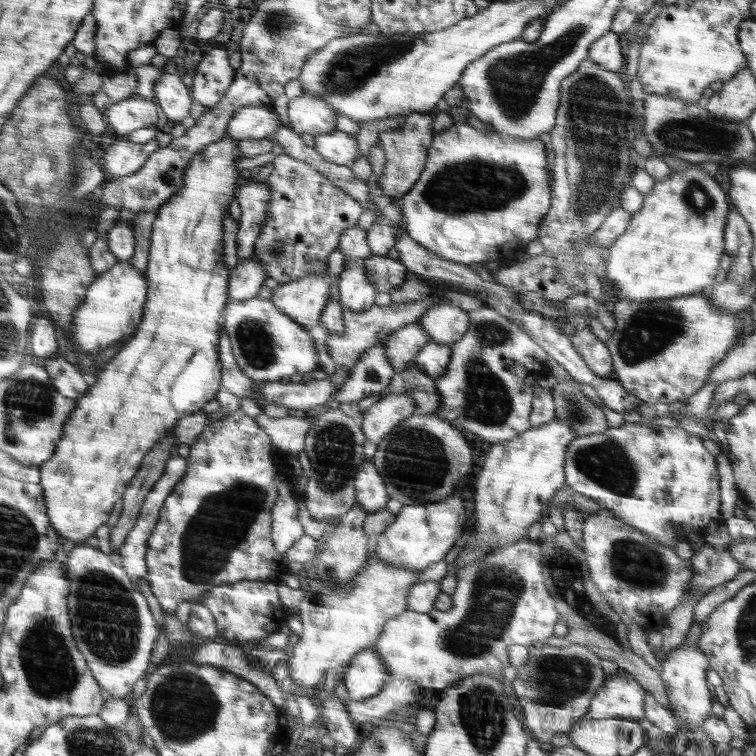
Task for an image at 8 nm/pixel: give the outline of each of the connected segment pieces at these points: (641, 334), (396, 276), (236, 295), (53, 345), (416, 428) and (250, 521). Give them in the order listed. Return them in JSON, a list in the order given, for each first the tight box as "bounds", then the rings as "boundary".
[{"bounds":[605,291,748,404],"boundary":[[[706,291],[652,301],[624,299],[616,302],[611,310],[615,316],[616,327],[605,343],[612,357],[612,366],[615,368],[614,378],[626,391],[648,404],[686,401],[705,385],[708,374],[714,370],[718,362],[724,360],[726,352],[748,333],[746,312],[728,313],[716,309],[708,301]]]},{"bounds":[364,256,409,292],"boundary":[[[371,256],[364,260],[366,275],[372,279],[376,292],[392,292],[406,280],[409,272],[399,259],[384,256]]]},{"bounds":[228,255,266,300],"boundary":[[[254,255],[250,256],[230,271],[228,299],[246,300],[256,296],[266,279],[266,269]]]},{"bounds":[30,317,62,358],"boundary":[[[38,317],[34,321],[33,334],[30,335],[31,355],[40,356],[40,358],[52,357],[62,350],[59,331],[54,327],[54,322],[48,318]]]},{"bounds":[374,413,473,505],"boundary":[[[435,413],[405,418],[377,446],[374,465],[384,480],[388,496],[403,505],[444,500],[473,466],[473,448],[462,431]]]},{"bounds":[145,407,291,614],"boundary":[[[240,407],[232,414],[223,417],[216,417],[199,435],[198,438],[190,446],[190,456],[187,459],[186,475],[182,481],[175,487],[170,496],[164,501],[164,506],[159,515],[158,523],[147,540],[147,551],[145,561],[147,566],[147,581],[152,589],[152,593],[160,602],[160,606],[164,613],[176,614],[176,608],[180,603],[199,601],[212,588],[221,586],[222,584],[233,584],[246,580],[260,581],[278,581],[284,578],[288,570],[291,570],[291,564],[282,553],[276,552],[271,537],[271,511],[274,501],[277,500],[278,494],[274,483],[277,472],[273,468],[272,440],[268,434],[254,422],[250,416],[240,409]]]}]

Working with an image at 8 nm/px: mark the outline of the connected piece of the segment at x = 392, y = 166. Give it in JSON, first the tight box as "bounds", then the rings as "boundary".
{"bounds":[378,111,435,202],"boundary":[[[431,111],[425,114],[412,112],[405,116],[405,119],[406,122],[399,130],[384,131],[379,136],[379,145],[385,150],[387,162],[378,184],[383,190],[384,198],[394,199],[396,202],[401,202],[402,197],[418,181],[418,177],[426,166],[430,144],[435,138],[435,132],[432,131],[435,119]]]}

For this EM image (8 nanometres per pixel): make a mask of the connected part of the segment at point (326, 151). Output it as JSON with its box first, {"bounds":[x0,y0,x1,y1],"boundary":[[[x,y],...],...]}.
{"bounds":[314,131,358,167],"boundary":[[[332,131],[314,137],[314,150],[330,164],[336,163],[350,167],[357,158],[358,142],[354,135],[345,131]]]}

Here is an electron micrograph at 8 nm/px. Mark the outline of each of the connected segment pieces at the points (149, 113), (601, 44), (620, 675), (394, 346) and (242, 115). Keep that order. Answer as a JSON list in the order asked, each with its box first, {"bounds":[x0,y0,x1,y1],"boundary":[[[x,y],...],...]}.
[{"bounds":[105,95,158,135],"boundary":[[[132,95],[105,109],[105,121],[118,135],[127,134],[140,128],[155,127],[158,122],[158,106],[154,100]]]},{"bounds":[588,32,626,72],"boundary":[[[608,32],[598,38],[590,48],[588,59],[604,67],[606,70],[622,72],[626,64],[626,55],[622,50],[621,36]]]},{"bounds":[584,668,647,720],"boundary":[[[619,668],[596,691],[584,715],[597,720],[613,720],[619,717],[642,719],[647,693],[630,673]]]},{"bounds":[386,323,428,373],"boundary":[[[410,323],[388,336],[386,339],[386,355],[394,367],[395,373],[400,373],[406,365],[413,362],[414,356],[428,342],[428,333],[420,323]]]},{"bounds":[223,105,284,141],"boundary":[[[271,105],[243,107],[227,124],[223,136],[234,137],[239,141],[267,138],[284,126]]]}]

